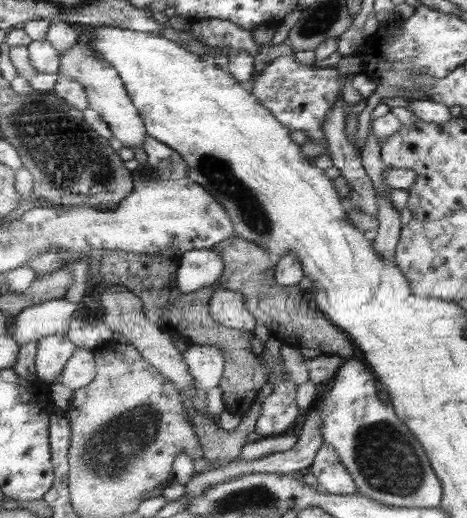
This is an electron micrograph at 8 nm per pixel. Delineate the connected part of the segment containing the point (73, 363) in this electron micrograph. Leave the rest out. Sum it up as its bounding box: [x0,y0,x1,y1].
[59,347,96,391]

